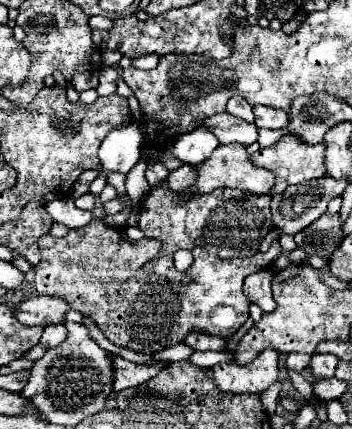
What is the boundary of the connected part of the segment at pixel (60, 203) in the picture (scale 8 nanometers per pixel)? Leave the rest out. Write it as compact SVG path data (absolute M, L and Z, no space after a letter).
M59 198L59 200L51 200L45 204L45 210L47 214L59 222L59 224L65 224L69 228L81 228L81 226L87 226L91 220L93 220L93 214L87 212L87 210L79 210L75 204L73 204L73 198Z

